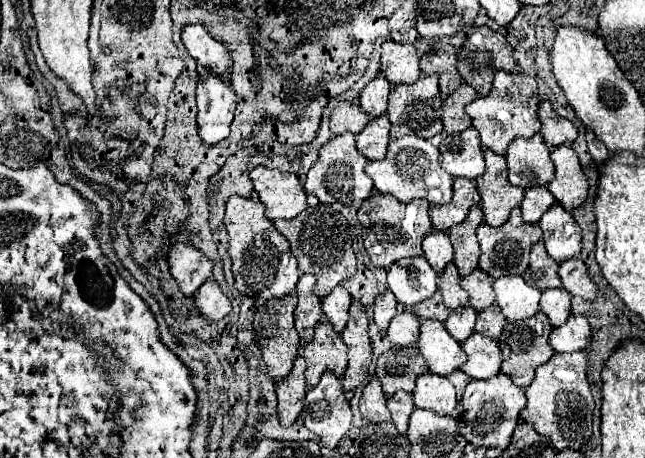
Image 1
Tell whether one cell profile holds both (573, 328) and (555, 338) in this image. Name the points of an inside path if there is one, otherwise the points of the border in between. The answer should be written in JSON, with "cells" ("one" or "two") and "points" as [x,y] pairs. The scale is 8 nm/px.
{"cells":"one","points":[[576,336],[558,340]]}

